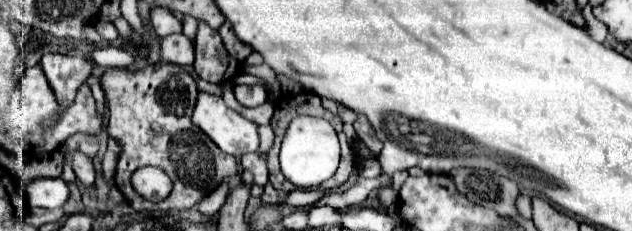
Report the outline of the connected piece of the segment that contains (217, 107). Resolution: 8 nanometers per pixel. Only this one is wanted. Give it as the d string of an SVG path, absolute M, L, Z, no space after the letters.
M199 92L193 110L193 124L201 128L225 154L241 158L247 152L257 152L259 134L257 126L227 108L223 98Z

